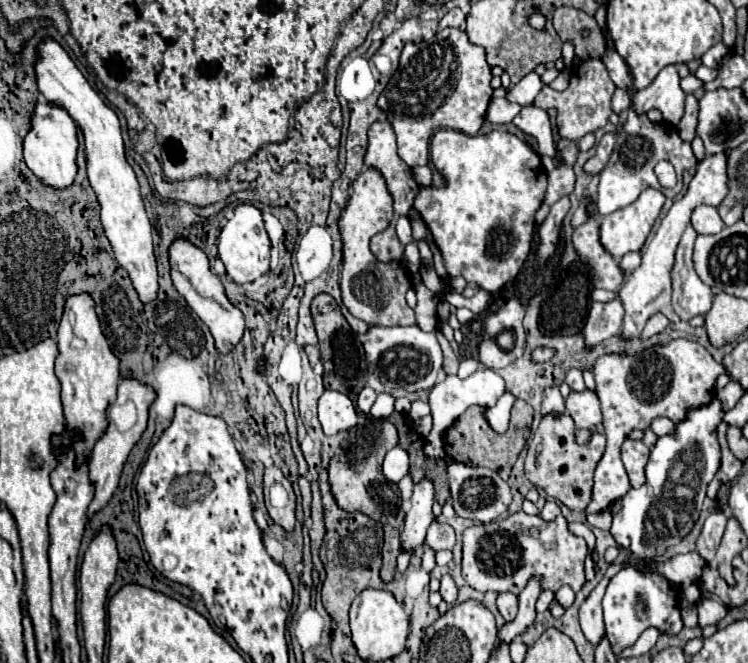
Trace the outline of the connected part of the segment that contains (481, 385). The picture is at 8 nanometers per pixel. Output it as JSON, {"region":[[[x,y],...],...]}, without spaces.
{"region":[[[478,368],[472,376],[468,376],[466,380],[460,380],[458,376],[446,376],[442,382],[438,382],[428,398],[428,404],[432,408],[432,418],[434,418],[434,428],[432,432],[426,436],[426,456],[438,456],[444,458],[444,442],[442,442],[442,432],[452,426],[456,422],[456,418],[460,414],[466,412],[466,408],[470,406],[482,406],[482,408],[492,408],[498,398],[506,392],[504,388],[504,380],[498,372],[490,370],[490,368]]]}

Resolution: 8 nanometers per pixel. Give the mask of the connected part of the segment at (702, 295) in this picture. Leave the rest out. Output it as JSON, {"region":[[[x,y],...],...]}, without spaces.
{"region":[[[688,226],[678,244],[676,262],[672,268],[672,306],[684,322],[698,314],[706,314],[712,306],[710,288],[692,270],[692,246],[696,236],[696,230]]]}

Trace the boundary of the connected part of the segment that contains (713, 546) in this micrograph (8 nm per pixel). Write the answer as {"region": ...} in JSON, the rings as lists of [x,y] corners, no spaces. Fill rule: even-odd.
{"region":[[[712,512],[702,528],[702,534],[698,538],[698,554],[710,564],[714,560],[714,554],[720,546],[722,534],[724,534],[724,526],[726,526],[726,516],[722,512]]]}

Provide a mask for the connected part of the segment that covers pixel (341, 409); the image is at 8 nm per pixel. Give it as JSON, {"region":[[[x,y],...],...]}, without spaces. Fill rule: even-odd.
{"region":[[[326,390],[318,402],[318,418],[326,434],[336,434],[358,424],[358,412],[352,400],[336,390]]]}

